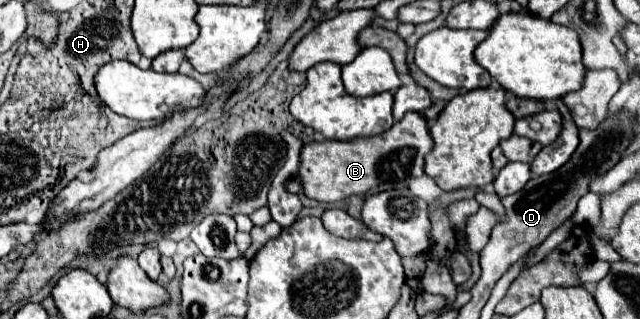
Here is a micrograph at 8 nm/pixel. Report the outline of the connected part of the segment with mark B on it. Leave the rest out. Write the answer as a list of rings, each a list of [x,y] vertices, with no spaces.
[[[407,113],[391,129],[387,129],[387,133],[375,137],[361,137],[355,141],[329,141],[329,139],[321,143],[311,141],[301,149],[301,163],[297,173],[297,179],[301,181],[301,193],[315,201],[335,203],[351,195],[375,195],[379,191],[405,189],[411,179],[423,175],[425,155],[431,151],[431,147],[433,147],[433,139],[429,135],[429,125],[419,113]]]

